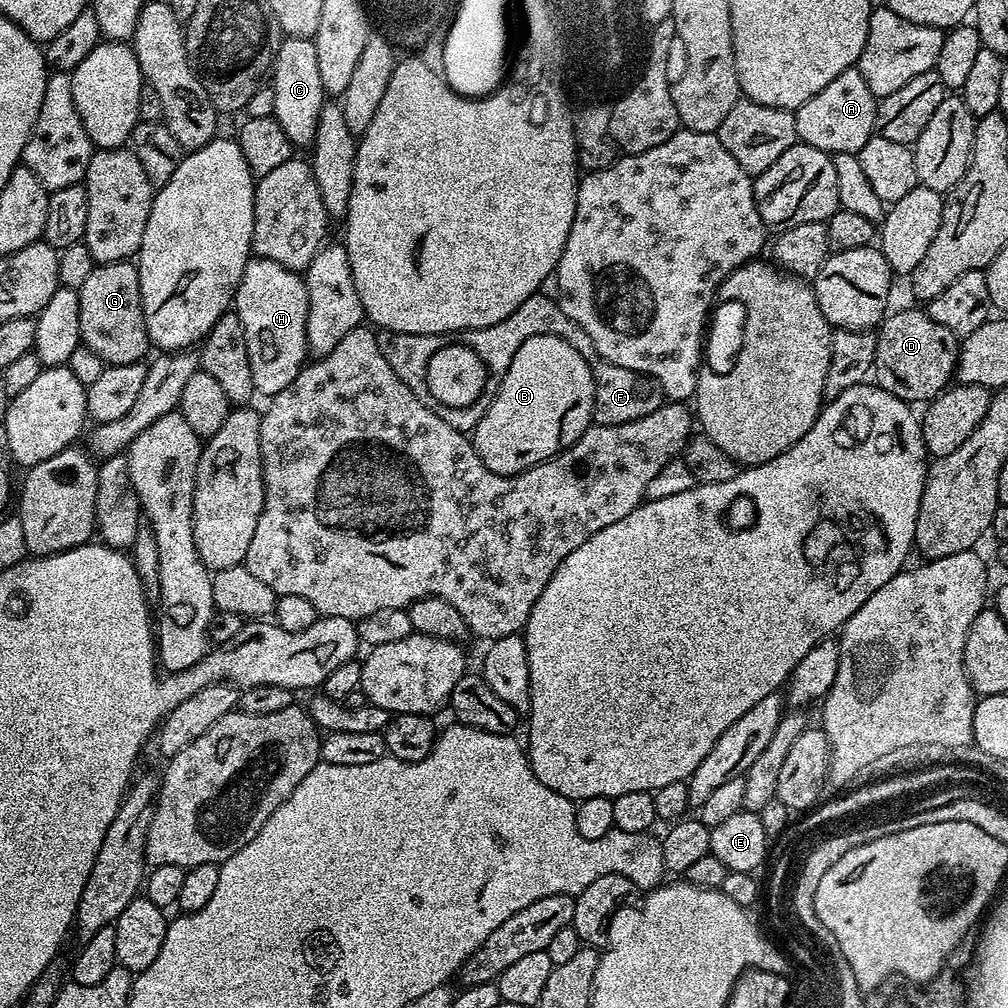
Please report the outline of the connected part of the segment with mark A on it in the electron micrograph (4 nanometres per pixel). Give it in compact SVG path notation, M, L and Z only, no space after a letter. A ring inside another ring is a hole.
M859 67L842 70L830 86L822 86L814 98L810 98L802 107L795 109L796 134L801 144L809 144L818 150L835 154L837 152L859 153L862 146L876 131L877 96L866 86Z

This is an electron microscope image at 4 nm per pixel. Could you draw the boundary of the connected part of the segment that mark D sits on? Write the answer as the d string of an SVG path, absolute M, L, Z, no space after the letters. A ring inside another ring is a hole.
M904 308L885 315L875 329L874 380L890 394L909 402L931 402L953 383L961 341L946 326L934 322L927 311Z

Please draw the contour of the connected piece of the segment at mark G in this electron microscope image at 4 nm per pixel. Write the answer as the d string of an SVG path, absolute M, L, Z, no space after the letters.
M131 259L96 264L78 289L80 343L94 350L105 365L138 364L145 359L150 341L140 297L140 270Z

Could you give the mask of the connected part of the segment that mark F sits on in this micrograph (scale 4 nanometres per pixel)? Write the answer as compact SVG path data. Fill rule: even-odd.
M537 294L526 298L526 302L522 302L522 306L518 306L518 310L514 310L514 314L502 318L502 322L498 322L494 326L468 328L465 332L459 333L459 343L468 344L470 350L474 350L478 354L478 358L482 358L482 362L488 367L489 377L499 378L506 374L518 346L522 346L522 342L526 342L526 338L550 334L570 342L570 346L574 346L574 350L578 350L578 354L582 354L582 358L586 358L596 383L595 423L625 424L634 422L638 418L646 418L646 414L654 414L654 410L658 410L661 404L665 403L664 391L653 376L631 372L614 362L602 359L598 350L594 350L586 330L582 330L573 320L566 318L566 314L553 297L551 300L550 297L544 295Z

